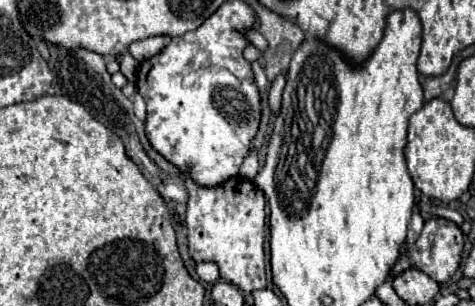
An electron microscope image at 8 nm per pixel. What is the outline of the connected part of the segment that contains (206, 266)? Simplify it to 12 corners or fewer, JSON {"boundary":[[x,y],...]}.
{"boundary":[[196,262],[196,274],[204,282],[218,280],[216,262]]}

